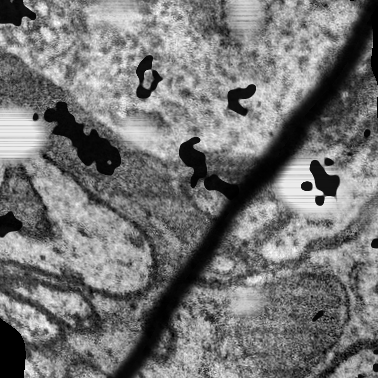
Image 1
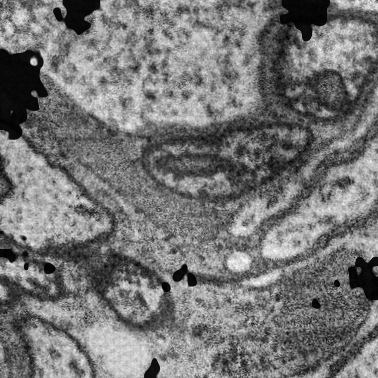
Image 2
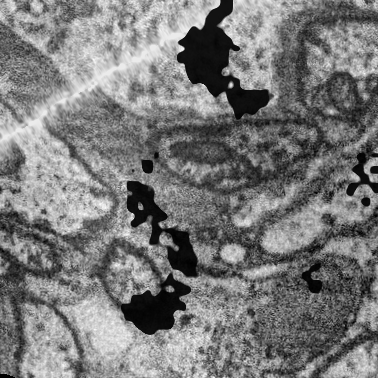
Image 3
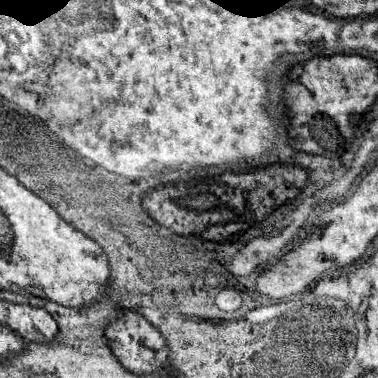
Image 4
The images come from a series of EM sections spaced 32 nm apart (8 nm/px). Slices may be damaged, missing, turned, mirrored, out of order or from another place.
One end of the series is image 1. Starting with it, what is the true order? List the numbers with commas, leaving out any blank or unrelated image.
1, 4, 3, 2

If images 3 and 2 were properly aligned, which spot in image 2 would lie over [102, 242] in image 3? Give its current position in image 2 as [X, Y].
[107, 265]

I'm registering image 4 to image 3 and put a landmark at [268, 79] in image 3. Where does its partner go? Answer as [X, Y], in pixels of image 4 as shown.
[246, 123]

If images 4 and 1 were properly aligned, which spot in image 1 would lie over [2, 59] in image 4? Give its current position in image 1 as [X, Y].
[33, 32]

